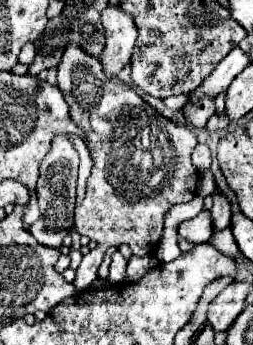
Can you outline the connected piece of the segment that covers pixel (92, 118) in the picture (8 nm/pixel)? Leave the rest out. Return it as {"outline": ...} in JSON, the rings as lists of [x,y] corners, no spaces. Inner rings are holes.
{"outline":[[[70,44],[58,64],[58,88],[70,106],[70,118],[82,128],[94,162],[86,196],[74,208],[76,230],[98,242],[76,270],[74,286],[86,290],[98,278],[98,266],[110,246],[128,244],[136,256],[156,250],[166,212],[196,194],[198,170],[190,154],[198,142],[188,126],[164,118],[120,78],[108,78],[102,64],[78,46]]]}

